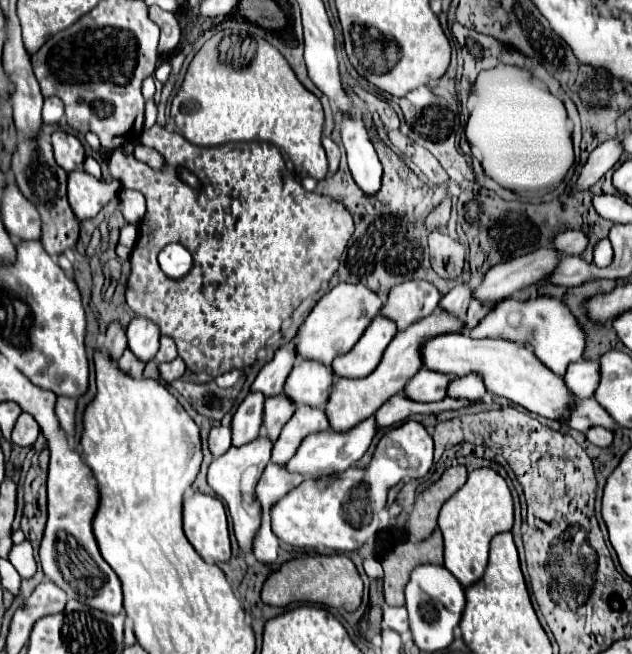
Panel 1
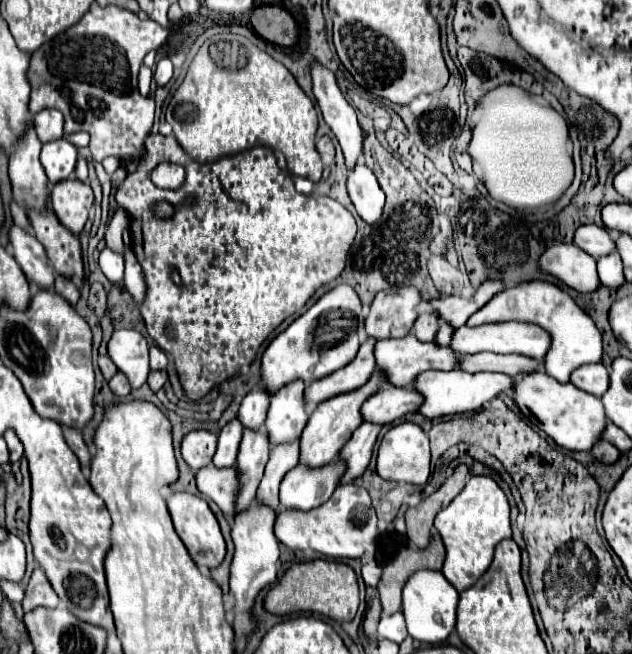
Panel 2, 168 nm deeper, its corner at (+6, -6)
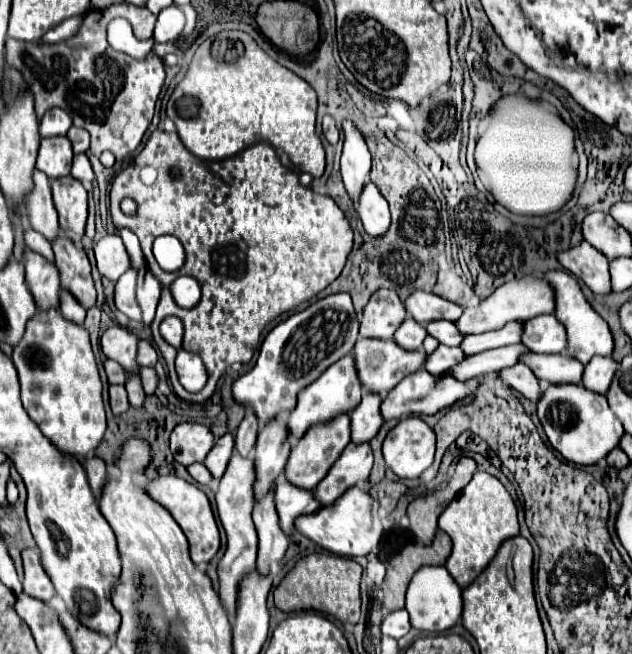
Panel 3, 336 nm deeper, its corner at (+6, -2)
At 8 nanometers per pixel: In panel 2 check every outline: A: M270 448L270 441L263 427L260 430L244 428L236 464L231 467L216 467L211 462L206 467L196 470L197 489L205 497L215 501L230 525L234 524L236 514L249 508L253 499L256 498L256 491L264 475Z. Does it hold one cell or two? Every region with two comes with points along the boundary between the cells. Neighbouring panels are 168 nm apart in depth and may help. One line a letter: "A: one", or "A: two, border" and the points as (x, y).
A: two, border (236, 464), (238, 489), (236, 506), (234, 508), (235, 514)

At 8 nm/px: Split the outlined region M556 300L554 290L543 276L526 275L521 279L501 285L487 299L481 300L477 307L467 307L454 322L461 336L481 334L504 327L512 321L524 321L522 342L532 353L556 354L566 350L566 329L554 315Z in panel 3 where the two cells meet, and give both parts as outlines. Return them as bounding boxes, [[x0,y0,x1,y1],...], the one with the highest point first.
[[454,275,556,336],[522,314,566,353]]

